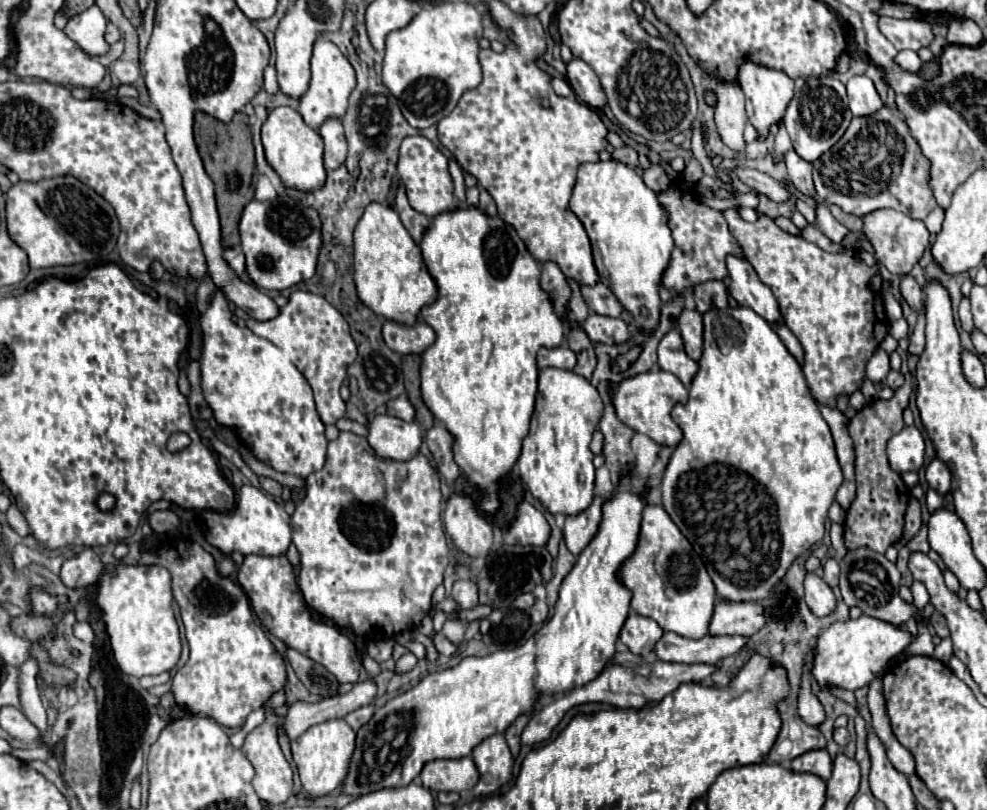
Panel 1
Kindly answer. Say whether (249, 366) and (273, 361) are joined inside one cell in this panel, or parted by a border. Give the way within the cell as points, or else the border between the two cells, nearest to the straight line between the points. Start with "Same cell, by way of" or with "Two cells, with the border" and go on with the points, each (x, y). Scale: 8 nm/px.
Same cell, by way of (270, 364)

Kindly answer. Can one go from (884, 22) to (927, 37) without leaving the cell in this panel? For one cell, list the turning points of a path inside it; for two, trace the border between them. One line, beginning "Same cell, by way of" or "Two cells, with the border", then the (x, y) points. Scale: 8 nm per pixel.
Same cell, by way of (918, 31)

